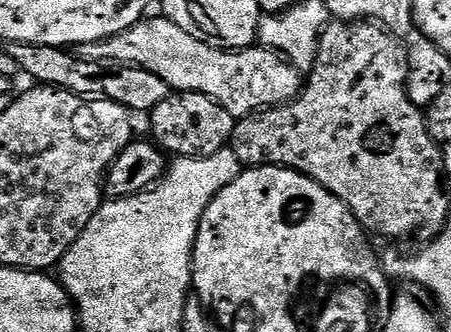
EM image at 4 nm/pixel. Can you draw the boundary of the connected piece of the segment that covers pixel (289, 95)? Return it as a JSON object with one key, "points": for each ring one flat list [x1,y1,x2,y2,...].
{"points":[[144,17,134,23,129,29,117,33,108,39,96,43,84,43,81,55,84,59,101,61,111,59,115,63,130,63,133,67,140,67,149,73,157,73,161,81,165,81,175,91,196,91,218,101,229,114,236,117,252,115,254,111,261,111,269,107,278,107,280,103,288,103,299,94,305,79,298,67,290,59,270,50,262,45,244,47,241,51,224,51,222,47,214,47,205,41,197,41,181,25,166,17,151,19]]}

